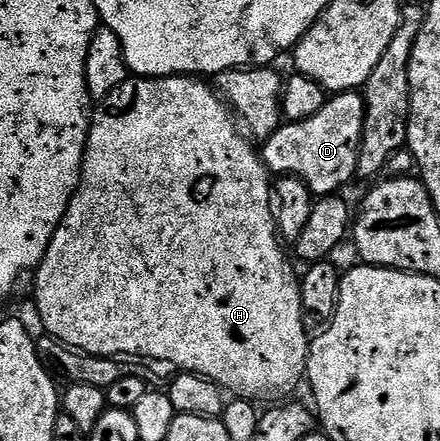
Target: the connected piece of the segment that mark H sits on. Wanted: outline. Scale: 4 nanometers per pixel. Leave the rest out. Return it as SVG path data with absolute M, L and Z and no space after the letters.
M168 75L162 79L130 77L96 104L85 142L85 159L81 163L81 183L35 272L37 284L33 287L33 299L37 302L37 315L45 326L46 336L59 339L76 351L85 351L89 355L136 357L157 365L170 363L178 372L211 380L233 397L289 397L306 378L305 366L309 364L311 342L303 321L299 275L293 272L285 256L286 248L278 236L275 217L271 213L271 172L258 148L256 151L244 134L237 135L238 124L233 124L225 116L226 104L216 90L205 83L208 82L204 78L191 75Z

